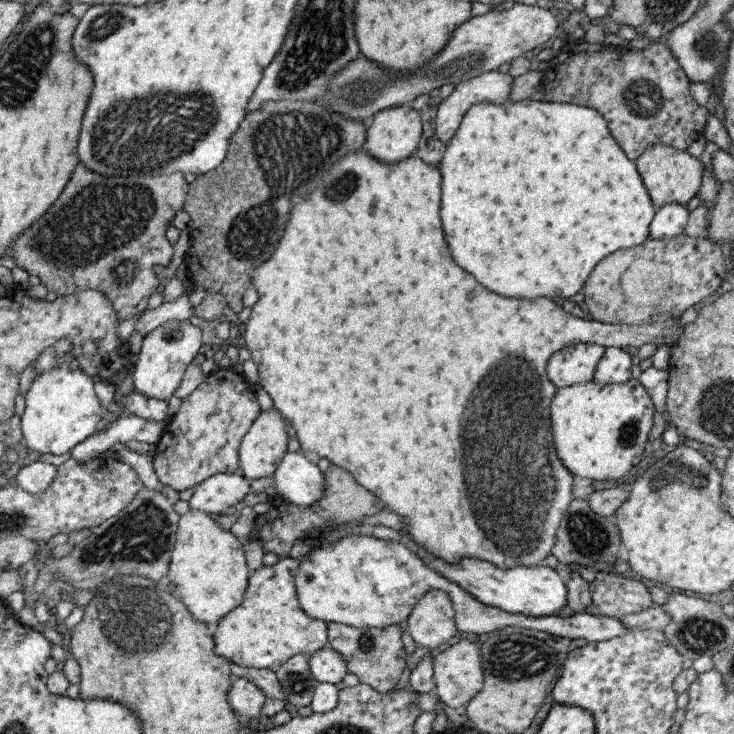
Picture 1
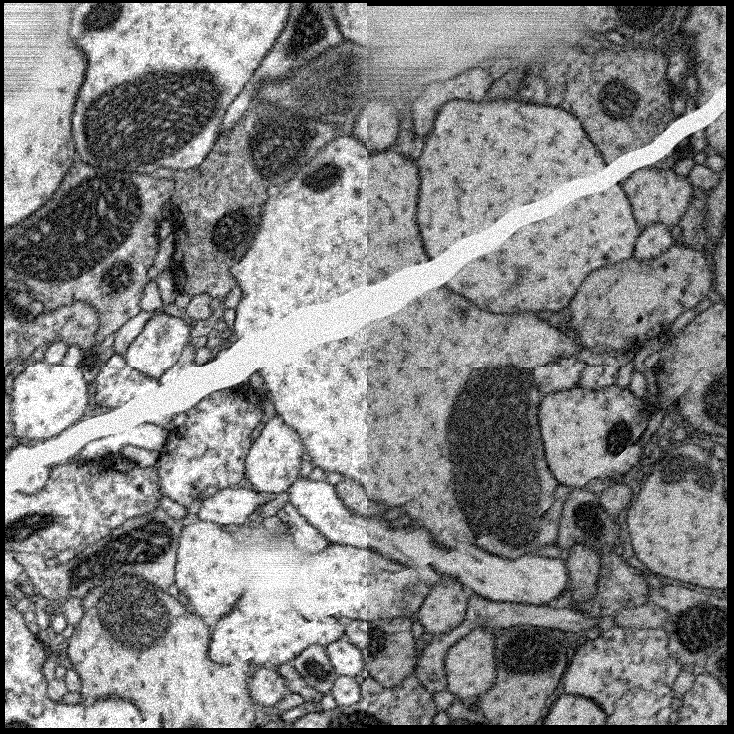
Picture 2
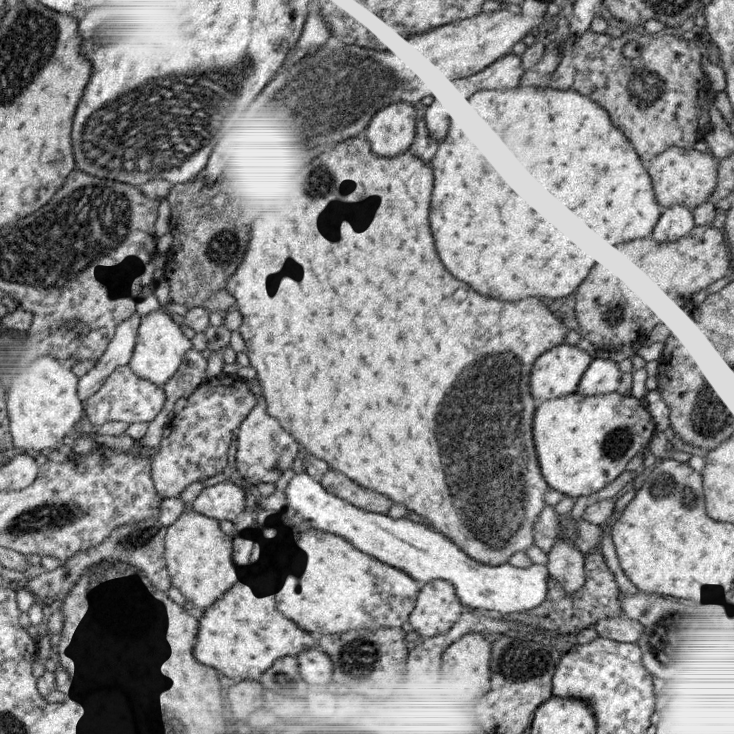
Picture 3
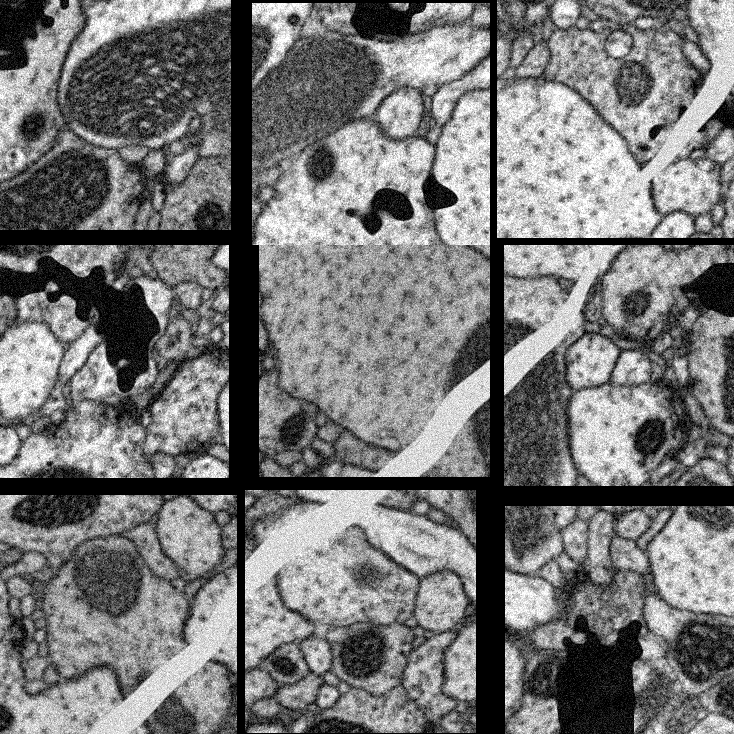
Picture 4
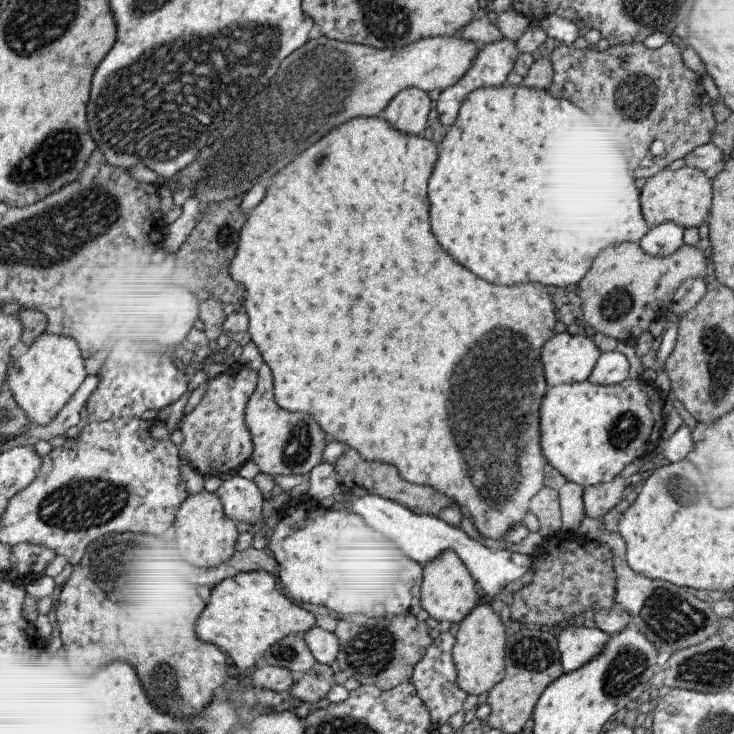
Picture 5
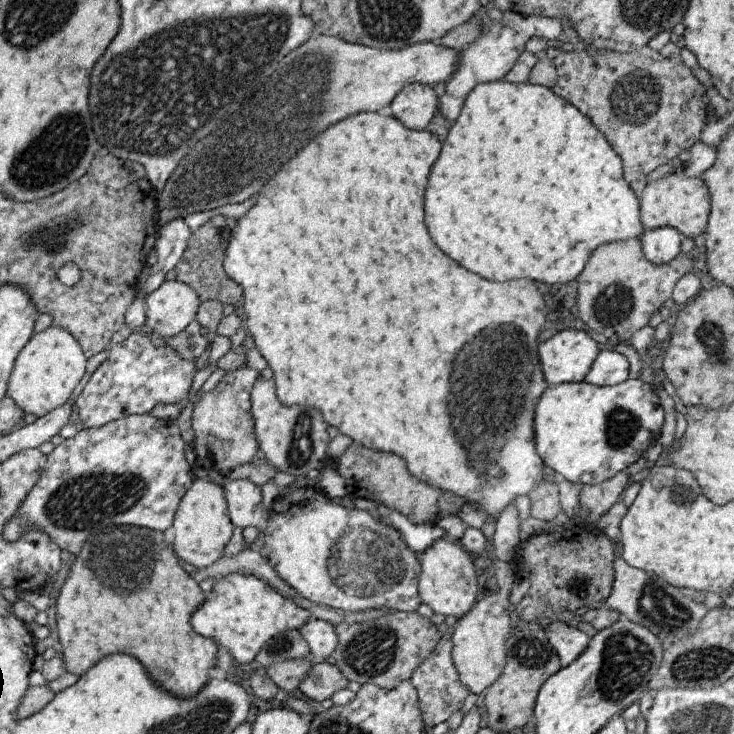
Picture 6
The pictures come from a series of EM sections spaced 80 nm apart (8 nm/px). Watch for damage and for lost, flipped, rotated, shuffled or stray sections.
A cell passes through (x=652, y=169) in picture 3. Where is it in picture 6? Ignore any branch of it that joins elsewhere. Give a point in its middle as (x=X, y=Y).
(x=681, y=203)

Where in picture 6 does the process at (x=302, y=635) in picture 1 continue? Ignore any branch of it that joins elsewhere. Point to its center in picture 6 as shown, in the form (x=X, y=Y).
(x=242, y=612)

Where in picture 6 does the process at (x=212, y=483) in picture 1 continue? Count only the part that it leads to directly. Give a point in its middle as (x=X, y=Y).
(x=244, y=501)

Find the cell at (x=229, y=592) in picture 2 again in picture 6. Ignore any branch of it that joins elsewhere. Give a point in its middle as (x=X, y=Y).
(x=200, y=526)

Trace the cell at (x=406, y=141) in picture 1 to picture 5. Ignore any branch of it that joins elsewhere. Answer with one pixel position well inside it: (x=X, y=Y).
(x=409, y=112)

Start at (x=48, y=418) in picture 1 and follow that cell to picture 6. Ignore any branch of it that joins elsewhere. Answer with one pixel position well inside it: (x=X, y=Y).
(x=51, y=365)

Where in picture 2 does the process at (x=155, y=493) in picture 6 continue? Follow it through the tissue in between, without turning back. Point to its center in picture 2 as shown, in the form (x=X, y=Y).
(x=81, y=503)

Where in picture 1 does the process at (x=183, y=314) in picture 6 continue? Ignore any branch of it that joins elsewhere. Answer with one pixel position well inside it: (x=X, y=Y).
(x=161, y=358)

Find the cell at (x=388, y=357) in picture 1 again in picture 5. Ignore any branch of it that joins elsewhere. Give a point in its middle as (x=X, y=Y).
(x=368, y=326)

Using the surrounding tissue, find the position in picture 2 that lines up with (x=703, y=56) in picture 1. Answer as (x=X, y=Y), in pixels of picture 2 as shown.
(x=682, y=59)

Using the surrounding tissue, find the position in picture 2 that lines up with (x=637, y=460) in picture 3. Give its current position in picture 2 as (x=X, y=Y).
(x=653, y=443)

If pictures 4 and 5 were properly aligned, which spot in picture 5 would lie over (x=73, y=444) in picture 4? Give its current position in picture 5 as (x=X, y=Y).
(x=95, y=462)

